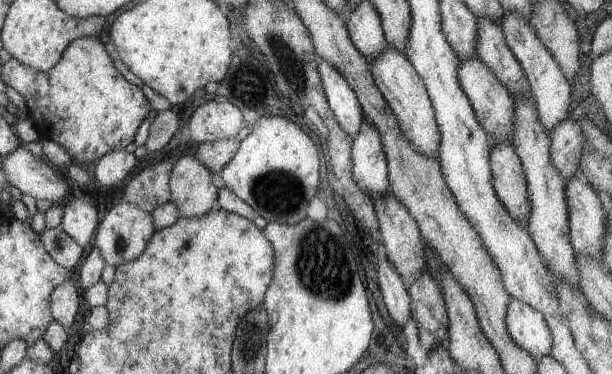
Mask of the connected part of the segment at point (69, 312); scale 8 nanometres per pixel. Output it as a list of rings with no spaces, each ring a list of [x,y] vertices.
[[[75,277],[66,279],[62,285],[58,285],[50,298],[50,309],[53,320],[67,330],[74,324],[78,307],[80,305],[80,294],[76,285]]]

